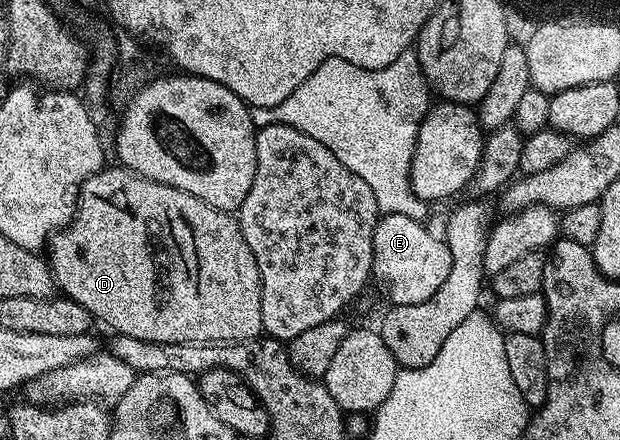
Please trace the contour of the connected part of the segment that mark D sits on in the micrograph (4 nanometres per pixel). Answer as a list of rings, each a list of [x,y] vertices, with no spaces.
[[[105,167],[100,172],[95,173],[90,179],[86,179],[86,183],[80,188],[80,198],[76,200],[76,213],[72,217],[71,223],[60,230],[59,233],[51,234],[50,240],[46,246],[46,260],[49,267],[52,269],[52,278],[56,280],[57,290],[63,296],[70,298],[74,303],[78,303],[82,307],[86,307],[86,311],[97,322],[100,321],[104,325],[109,325],[113,330],[113,334],[122,337],[133,337],[134,339],[142,339],[150,343],[202,343],[203,345],[210,345],[213,343],[227,343],[230,341],[252,341],[258,336],[261,336],[264,324],[262,323],[262,295],[260,294],[260,272],[258,271],[258,263],[254,259],[254,255],[250,251],[250,247],[246,247],[246,239],[240,230],[240,222],[231,212],[223,209],[215,209],[206,203],[202,203],[202,199],[198,199],[194,195],[186,195],[186,191],[178,191],[178,187],[170,187],[162,183],[154,183],[145,177],[139,177],[137,173],[132,173],[123,167]]]

